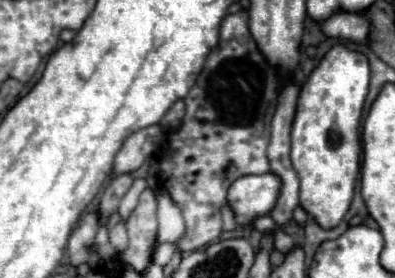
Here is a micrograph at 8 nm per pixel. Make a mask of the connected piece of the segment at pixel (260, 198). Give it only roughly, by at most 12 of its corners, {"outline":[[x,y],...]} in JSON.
{"outline":[[243,176],[227,200],[239,224],[273,210],[281,178]]}

